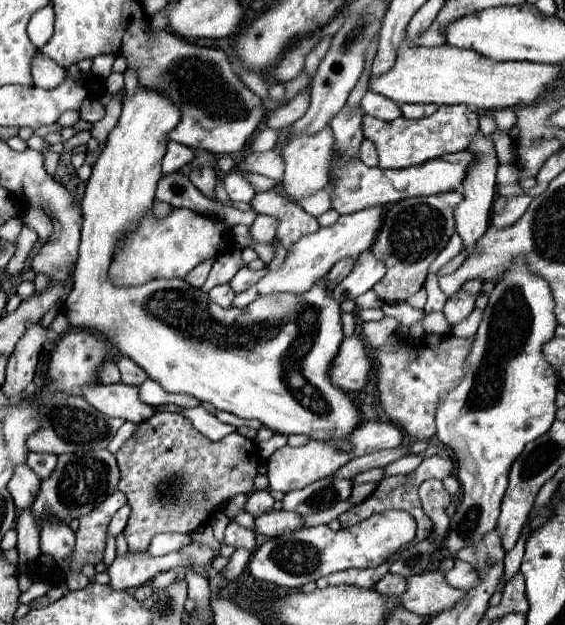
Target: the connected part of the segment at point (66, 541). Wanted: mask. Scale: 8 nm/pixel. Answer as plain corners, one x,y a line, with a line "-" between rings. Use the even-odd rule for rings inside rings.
46,521
46,525
40,527
40,549
42,553
64,563
74,549
74,531
64,523

